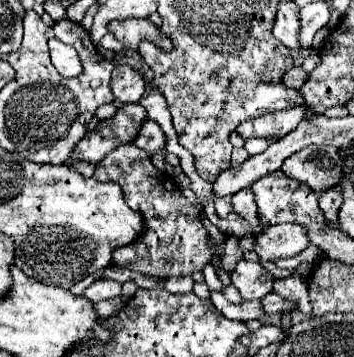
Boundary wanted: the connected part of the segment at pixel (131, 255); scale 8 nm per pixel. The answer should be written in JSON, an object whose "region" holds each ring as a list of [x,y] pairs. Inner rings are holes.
{"region":[[[124,143],[116,151],[108,153],[98,165],[98,173],[114,173],[112,181],[116,181],[122,191],[124,199],[130,209],[142,213],[144,231],[124,247],[118,247],[112,253],[112,263],[116,267],[126,267],[130,271],[156,277],[156,279],[170,279],[192,275],[194,271],[204,269],[212,261],[212,247],[210,247],[210,233],[202,223],[204,203],[196,201],[190,203],[180,187],[162,171],[158,171],[150,155],[136,147],[134,143]]]}

